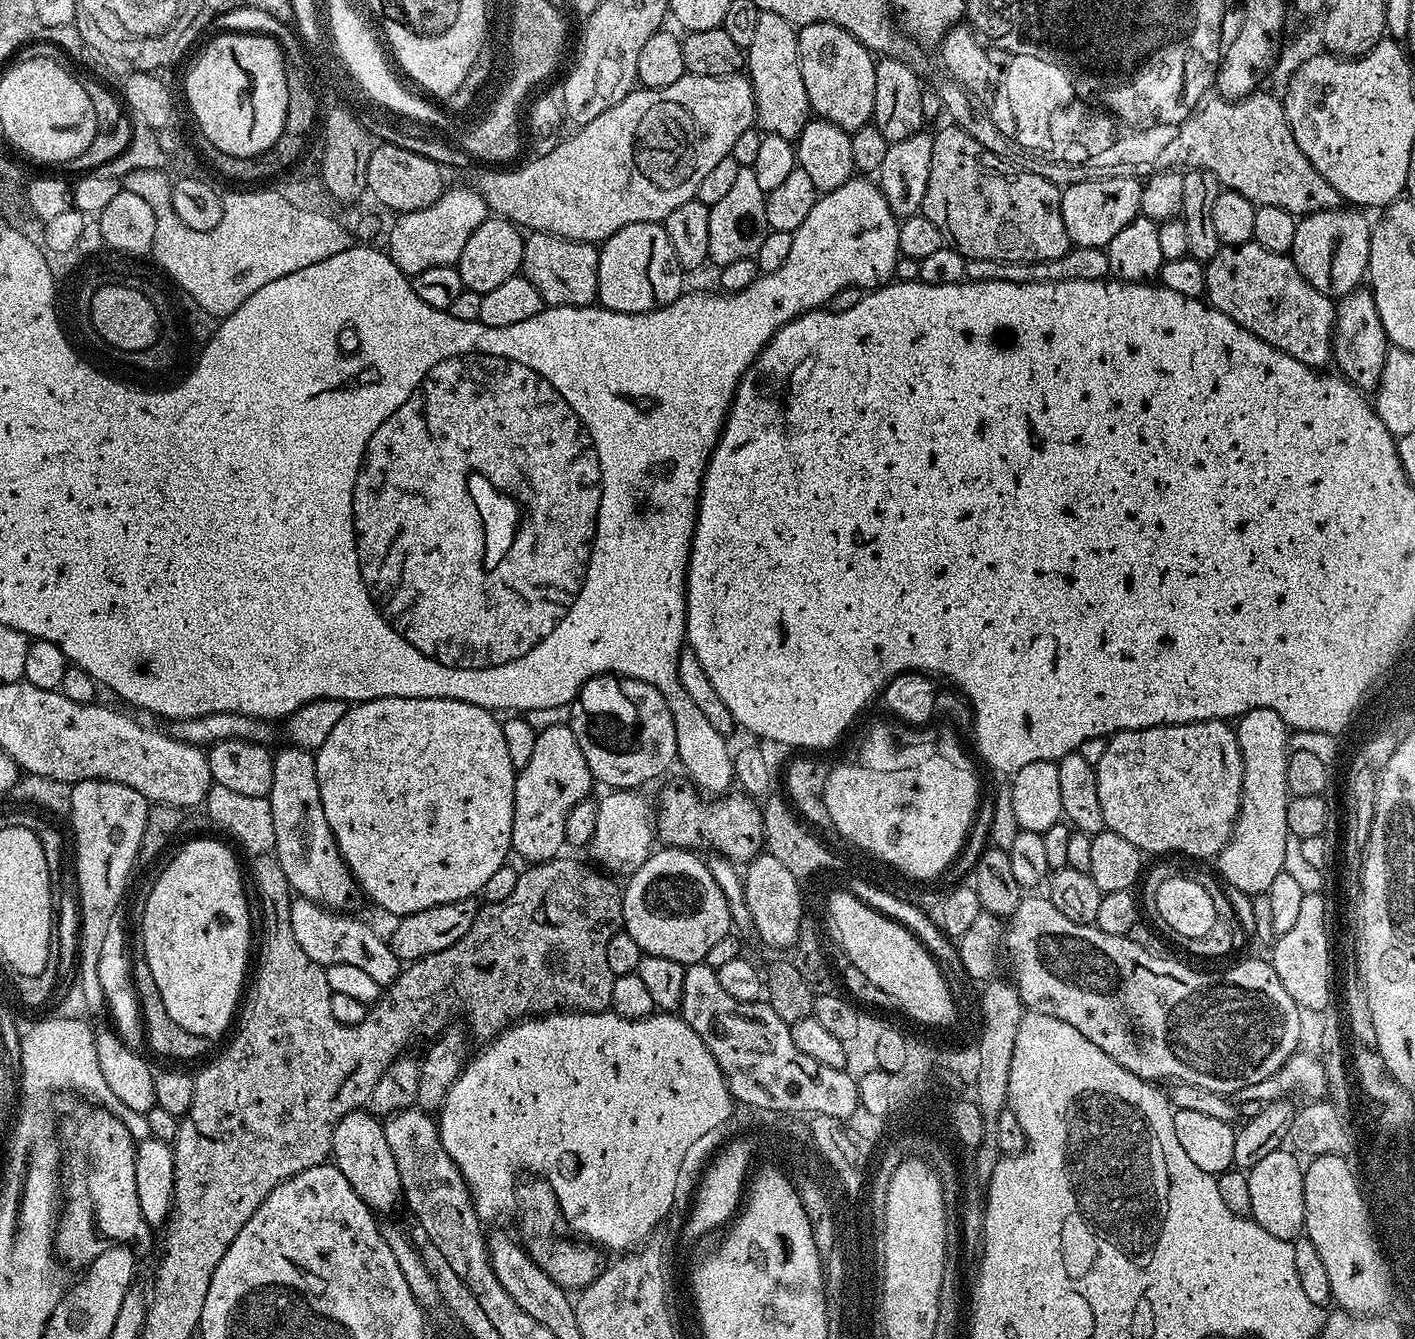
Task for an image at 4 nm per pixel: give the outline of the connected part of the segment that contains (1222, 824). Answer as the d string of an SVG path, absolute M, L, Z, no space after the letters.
M1199 720L1193 724L1160 724L1156 728L1135 728L1129 732L1117 732L1108 740L1106 754L1096 763L1098 778L1098 802L1102 802L1104 827L1114 834L1122 834L1126 842L1134 842L1141 853L1148 852L1185 852L1188 856L1209 856L1215 858L1228 845L1232 828L1236 824L1236 815L1240 813L1240 795L1242 794L1242 754L1238 746L1236 729L1223 720Z

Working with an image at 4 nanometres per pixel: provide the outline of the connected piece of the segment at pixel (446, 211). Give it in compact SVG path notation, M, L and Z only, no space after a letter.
M449 187L430 206L395 217L396 221L388 232L388 257L409 278L422 270L430 270L430 266L459 265L462 250L466 250L466 242L470 242L470 234L474 234L489 216L486 202L471 187Z

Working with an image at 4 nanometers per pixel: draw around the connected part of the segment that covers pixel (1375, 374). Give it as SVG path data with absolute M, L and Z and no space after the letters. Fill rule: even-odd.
M1361 286L1355 292L1339 297L1336 304L1336 322L1332 333L1332 356L1340 363L1339 371L1349 384L1361 390L1380 387L1380 375L1388 359L1390 345L1388 335L1378 314L1371 291ZM1369 388L1369 389L1368 389Z

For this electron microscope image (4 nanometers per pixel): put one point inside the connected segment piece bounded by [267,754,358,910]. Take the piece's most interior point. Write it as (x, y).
(306, 849)

